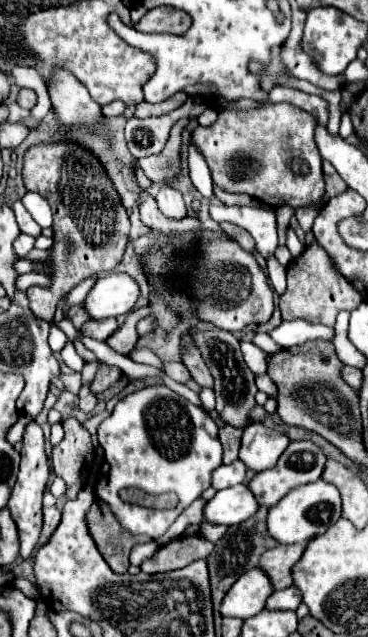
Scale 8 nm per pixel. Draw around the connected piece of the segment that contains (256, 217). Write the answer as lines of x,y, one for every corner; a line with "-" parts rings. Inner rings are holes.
213,205
211,217
217,223
235,223
247,229
255,243
257,243
257,253
265,259
269,257
277,245
279,245
279,235
277,235
277,215
273,209
265,207
227,207
227,205

